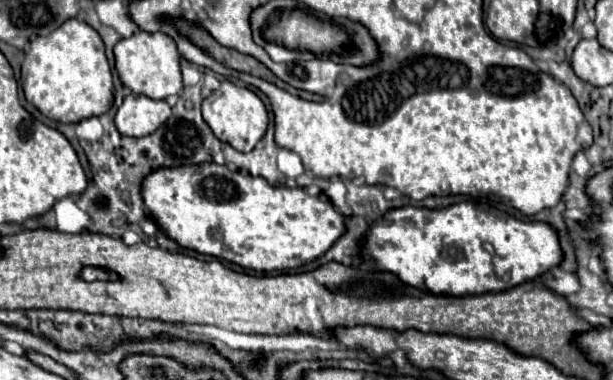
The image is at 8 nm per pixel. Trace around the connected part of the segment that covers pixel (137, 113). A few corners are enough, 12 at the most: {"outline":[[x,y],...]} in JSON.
{"outline":[[127,95],[115,127],[127,137],[145,137],[171,115],[165,101]]}

